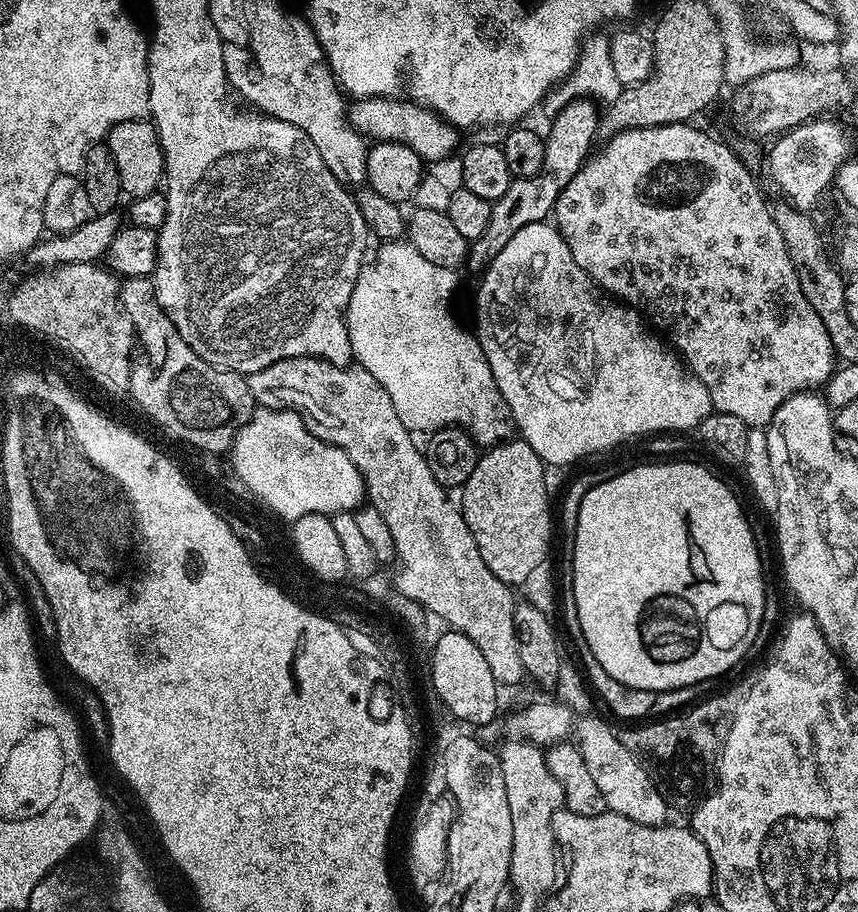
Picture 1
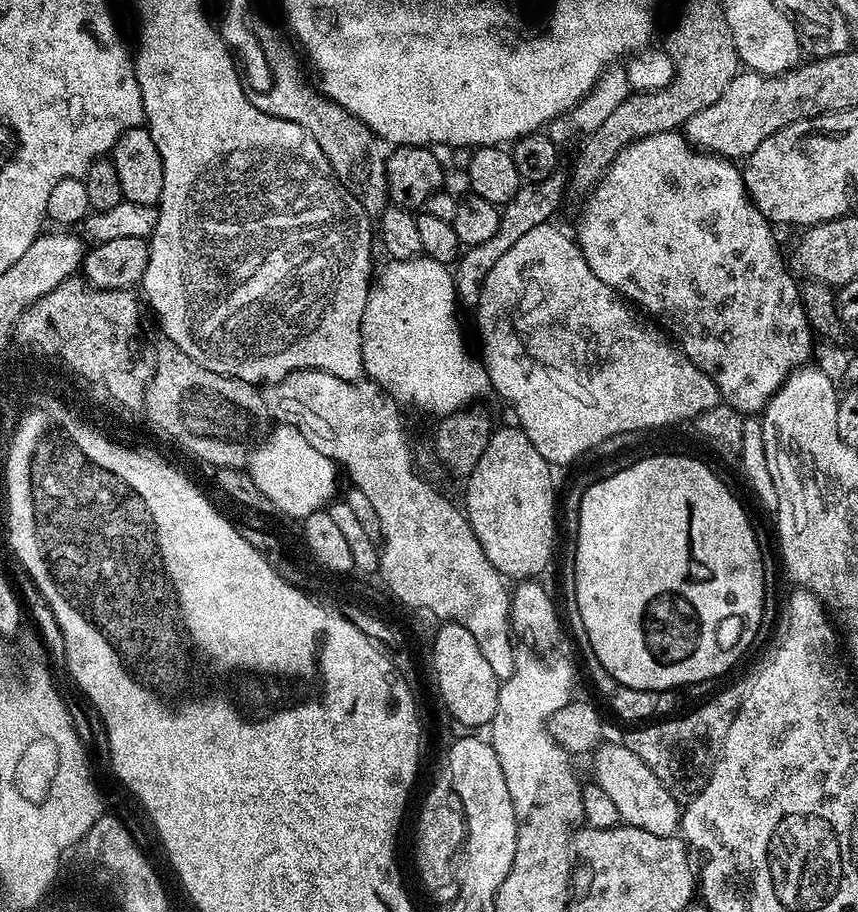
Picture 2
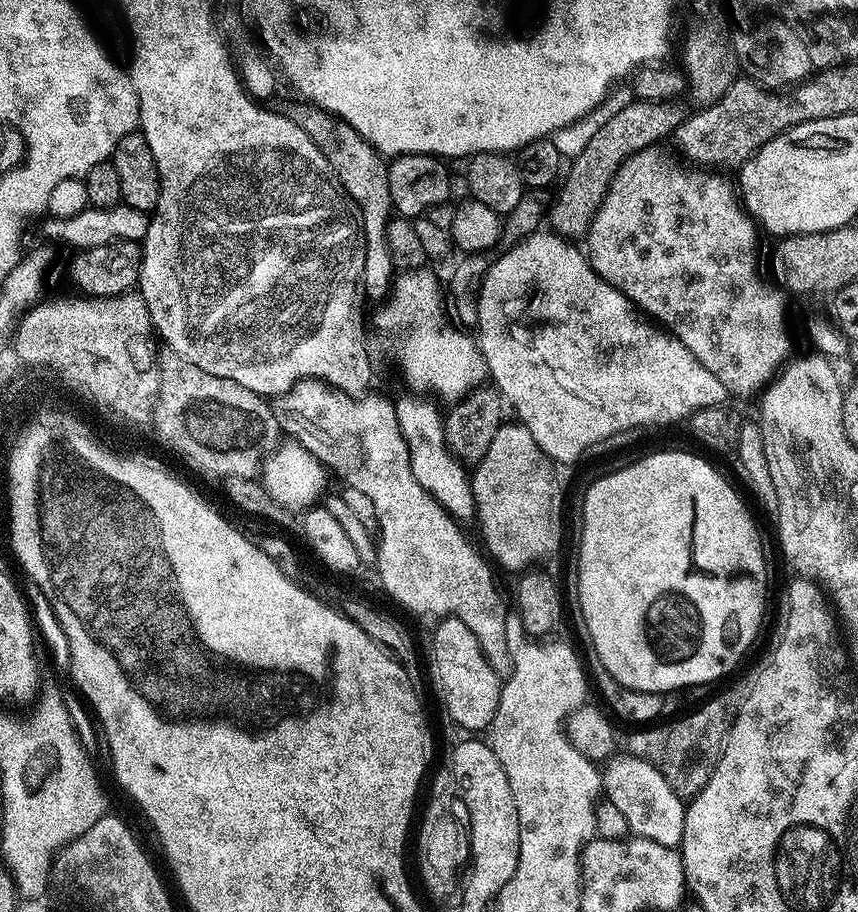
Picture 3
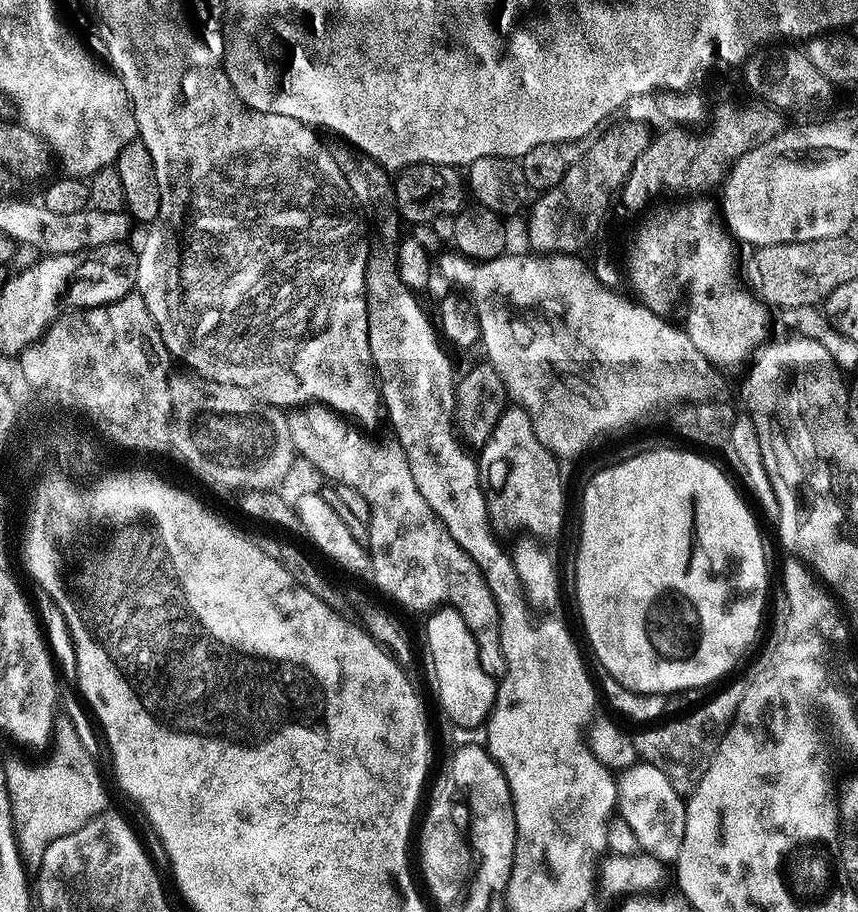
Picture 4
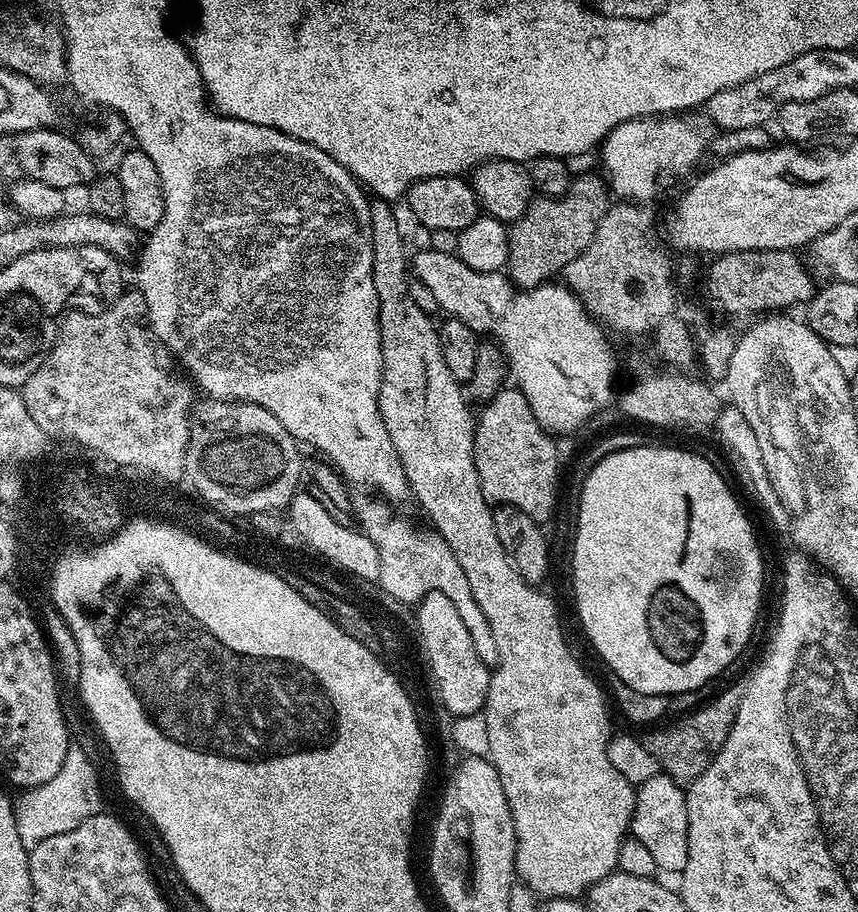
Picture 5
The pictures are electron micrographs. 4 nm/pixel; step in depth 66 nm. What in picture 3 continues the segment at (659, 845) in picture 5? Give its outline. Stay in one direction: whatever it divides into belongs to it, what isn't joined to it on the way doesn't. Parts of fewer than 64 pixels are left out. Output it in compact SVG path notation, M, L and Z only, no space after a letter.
M631 754L613 755L602 772L602 786L607 801L626 817L629 829L641 839L659 845L677 847L684 836L685 803L674 794L662 774L644 759Z

